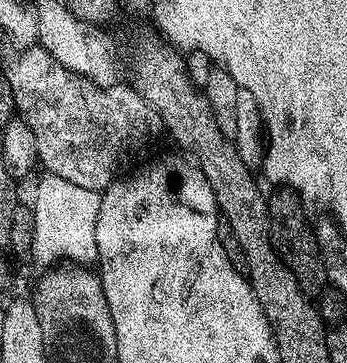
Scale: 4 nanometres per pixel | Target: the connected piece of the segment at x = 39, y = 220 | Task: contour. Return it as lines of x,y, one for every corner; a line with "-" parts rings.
44,175
36,185
34,200
34,243
31,260
40,265
55,261
77,261
77,266
88,267
98,258
98,211
100,193
76,187
56,176

